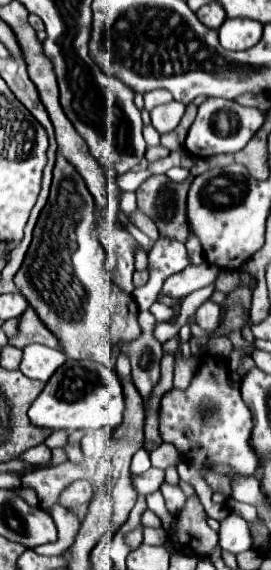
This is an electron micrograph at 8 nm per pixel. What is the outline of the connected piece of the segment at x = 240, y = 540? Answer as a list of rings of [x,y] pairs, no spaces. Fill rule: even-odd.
[[[228,514],[220,522],[220,548],[232,554],[240,554],[252,546],[248,522],[236,514]]]

